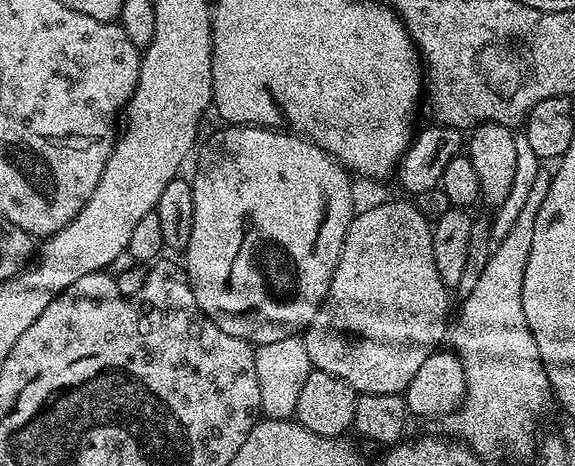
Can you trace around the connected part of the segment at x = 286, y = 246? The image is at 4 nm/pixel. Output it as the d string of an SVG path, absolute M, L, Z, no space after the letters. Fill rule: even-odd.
M224 125L221 126L221 131L216 131L208 140L203 143L199 148L198 154L195 156L196 159L196 176L191 176L190 182L192 184L192 192L194 193L194 233L190 233L190 245L186 252L186 270L188 272L188 280L190 285L194 289L194 297L198 301L198 305L203 311L208 314L210 321L214 321L214 325L218 325L218 329L222 329L222 333L230 333L230 337L238 337L244 339L248 343L253 345L259 345L262 343L269 343L270 341L282 341L287 335L296 335L301 329L307 328L308 324L311 323L312 318L318 313L318 309L324 303L324 298L328 295L330 289L330 281L334 277L334 269L338 265L338 257L342 253L342 245L344 244L344 238L346 233L350 229L352 224L352 216L354 214L354 208L352 208L352 183L349 172L344 168L343 165L336 162L332 156L326 154L318 145L314 145L310 140L303 138L295 133L289 133L284 129L273 129L270 127L257 127L255 125Z

